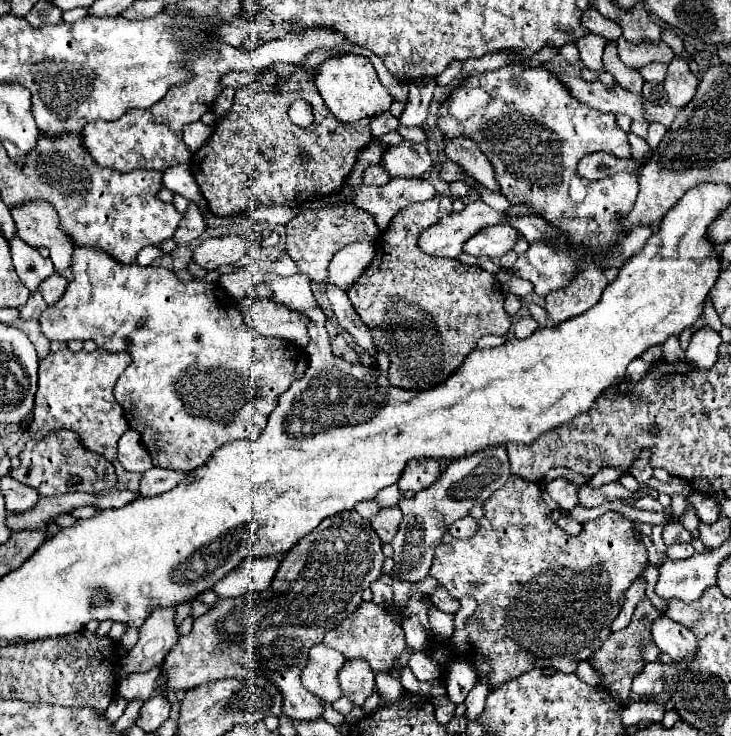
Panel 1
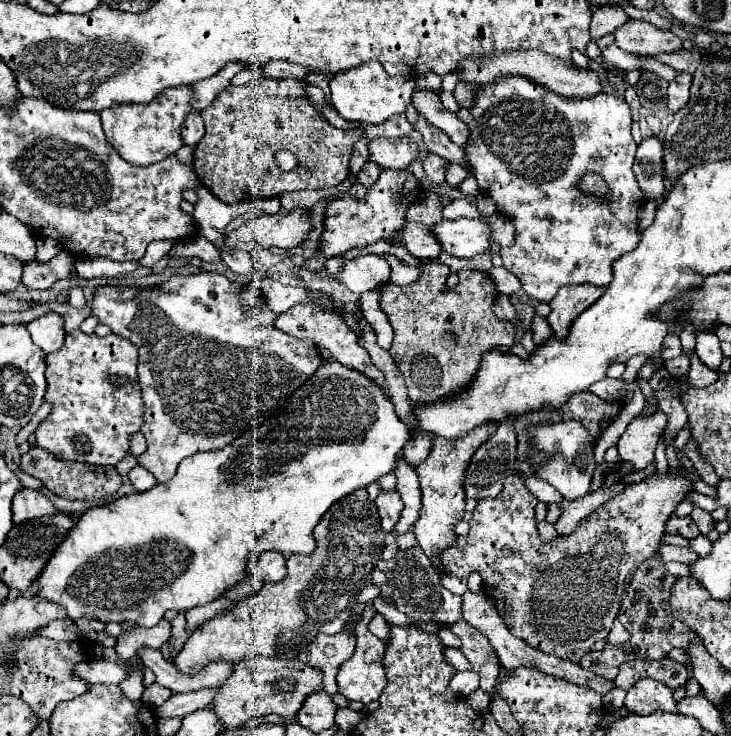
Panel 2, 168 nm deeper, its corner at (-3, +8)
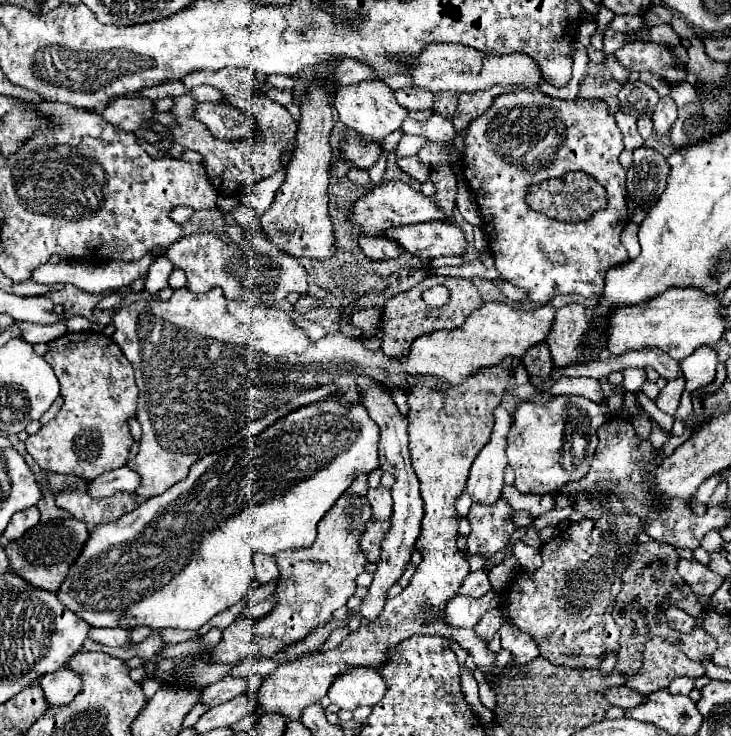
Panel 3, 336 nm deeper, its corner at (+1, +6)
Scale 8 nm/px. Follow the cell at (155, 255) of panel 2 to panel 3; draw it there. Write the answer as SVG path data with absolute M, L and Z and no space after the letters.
M258 224L246 230L246 242L248 244L238 244L230 248L216 234L198 232L168 246L164 256L176 268L184 270L187 278L185 287L194 292L220 286L226 298L240 298L248 300L248 304L260 306L278 306L290 292L306 294L306 268L294 256L276 250L276 246L272 246L268 238L260 234Z

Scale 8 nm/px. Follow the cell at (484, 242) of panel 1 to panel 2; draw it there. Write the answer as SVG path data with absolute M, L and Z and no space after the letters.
M440 220L430 226L444 252L458 258L472 258L490 248L492 232L484 220Z

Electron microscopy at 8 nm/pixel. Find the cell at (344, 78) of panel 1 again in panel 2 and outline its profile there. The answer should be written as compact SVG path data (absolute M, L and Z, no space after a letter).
M370 60L348 72L340 72L330 80L330 98L342 118L362 124L382 124L394 114L404 114L414 92L414 80L404 76L388 76L376 60Z

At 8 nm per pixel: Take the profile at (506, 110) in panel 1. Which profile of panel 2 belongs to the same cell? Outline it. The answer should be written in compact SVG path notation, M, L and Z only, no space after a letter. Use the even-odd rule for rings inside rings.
M504 76L500 80L496 80L494 84L490 86L482 86L476 94L476 104L474 108L470 110L458 110L458 116L460 120L464 120L472 134L470 134L470 140L464 148L466 152L466 160L468 164L472 166L472 174L478 182L478 188L488 194L494 202L496 202L496 212L506 216L512 224L514 224L514 244L510 248L504 248L500 250L500 256L502 256L502 262L504 262L504 268L508 272L512 272L520 284L522 284L522 290L532 298L532 300L538 300L538 302L550 302L556 292L562 288L562 286L570 286L570 284L592 284L592 286L606 286L610 280L612 280L612 262L616 258L620 258L622 254L626 252L632 252L636 246L638 246L638 210L644 202L644 196L636 184L636 178L634 178L634 172L632 172L632 164L634 164L634 154L636 154L636 144L630 136L630 108L628 104L624 102L624 98L620 96L614 96L610 92L600 92L600 96L592 96L592 98L564 98L564 96L558 96L558 94L552 94L548 92L548 88L528 80L528 78L522 78L522 76ZM586 172L598 172L608 188L610 188L610 198L608 202L604 200L598 200L598 198L592 198L592 196L584 196L580 190L578 190L578 180L580 176L584 176Z

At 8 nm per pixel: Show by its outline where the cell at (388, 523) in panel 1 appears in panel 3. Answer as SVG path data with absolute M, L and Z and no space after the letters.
M380 486L376 490L368 490L368 500L372 504L374 520L384 522L392 516L392 496L390 496L390 490L386 490L384 486Z

